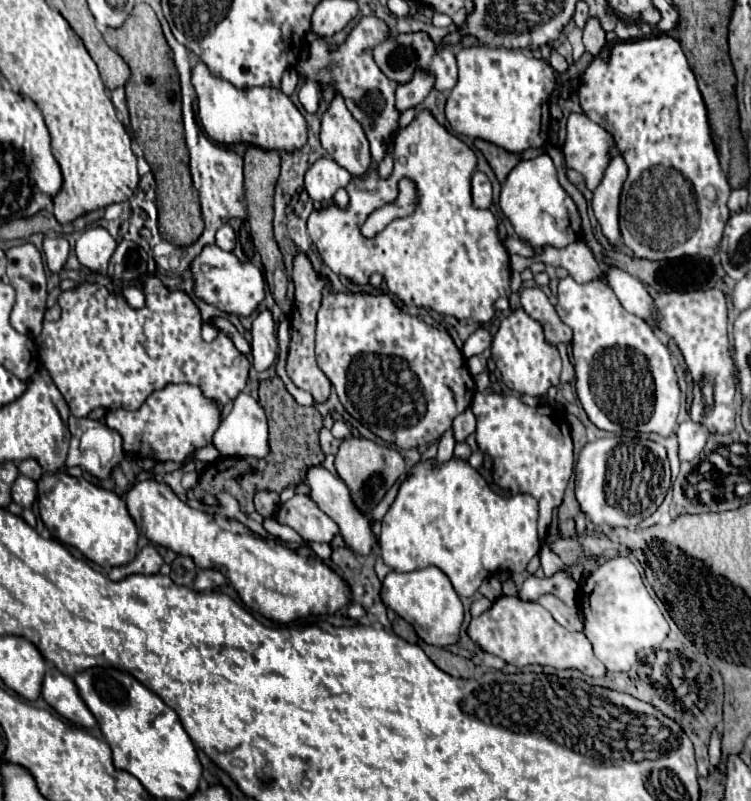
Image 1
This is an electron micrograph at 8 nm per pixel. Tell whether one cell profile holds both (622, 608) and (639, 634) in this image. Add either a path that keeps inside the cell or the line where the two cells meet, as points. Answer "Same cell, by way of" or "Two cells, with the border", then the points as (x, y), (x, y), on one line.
Same cell, by way of (626, 622)

